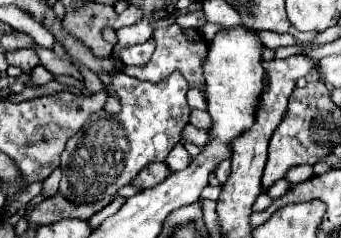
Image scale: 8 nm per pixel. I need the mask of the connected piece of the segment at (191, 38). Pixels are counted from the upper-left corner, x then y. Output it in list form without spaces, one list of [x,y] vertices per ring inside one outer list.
[[[171,24],[167,28],[157,28],[155,34],[153,34],[155,42],[157,42],[157,48],[151,56],[151,62],[143,68],[125,68],[125,72],[131,76],[131,78],[137,78],[137,80],[147,80],[151,84],[157,84],[159,80],[165,80],[165,76],[171,76],[171,72],[179,72],[183,74],[183,78],[189,82],[189,86],[197,86],[197,88],[205,88],[205,80],[203,80],[203,66],[201,66],[201,58],[207,56],[207,44],[203,40],[201,44],[201,34],[197,30],[183,30],[181,26],[177,24]]]

